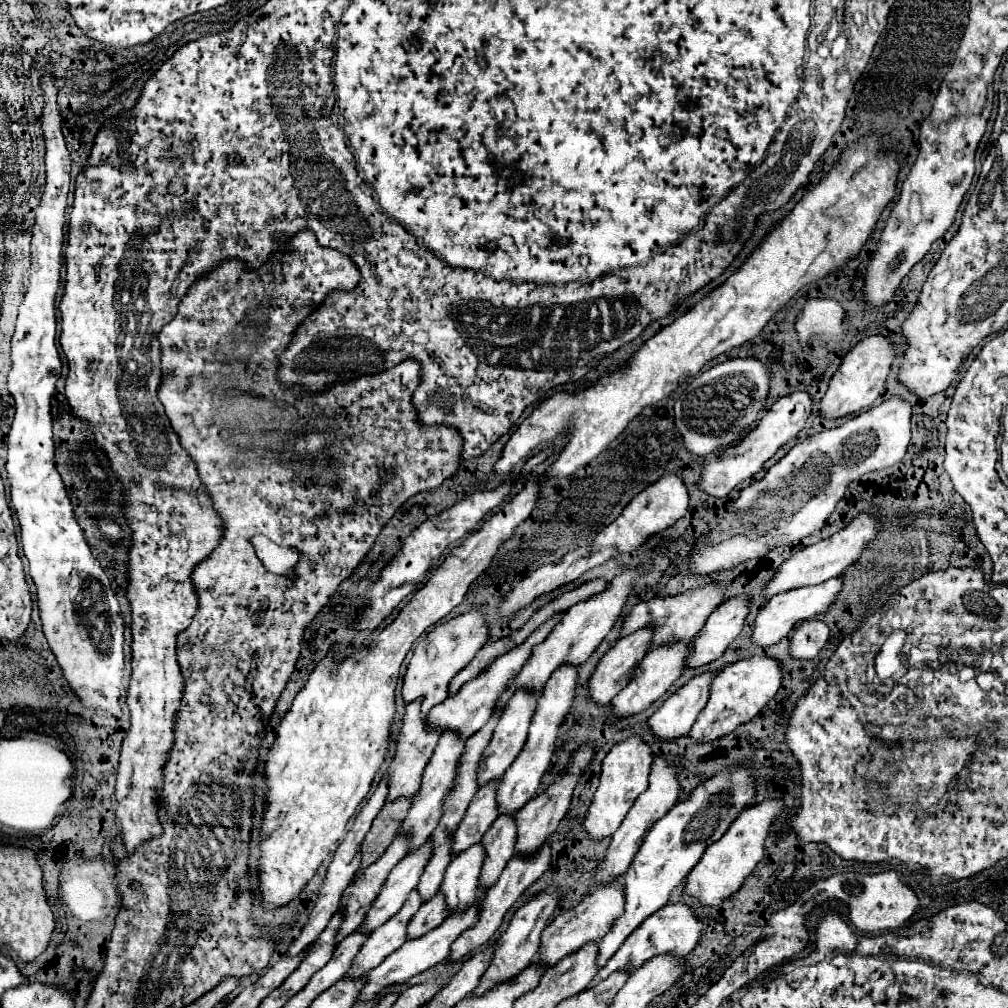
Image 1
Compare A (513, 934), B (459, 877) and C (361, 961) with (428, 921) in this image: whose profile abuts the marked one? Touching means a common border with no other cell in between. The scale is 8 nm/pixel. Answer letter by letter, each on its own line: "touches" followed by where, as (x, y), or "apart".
A: apart
B: touches (444, 902)
C: touches (410, 921)

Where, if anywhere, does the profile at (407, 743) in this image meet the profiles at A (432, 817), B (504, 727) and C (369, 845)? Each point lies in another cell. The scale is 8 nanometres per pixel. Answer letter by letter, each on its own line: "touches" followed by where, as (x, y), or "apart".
A: touches (426, 765)
B: apart
C: touches (399, 798)

